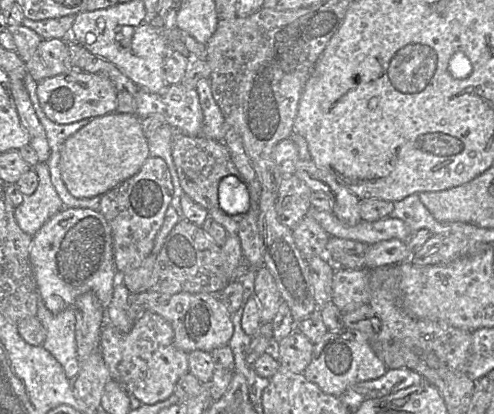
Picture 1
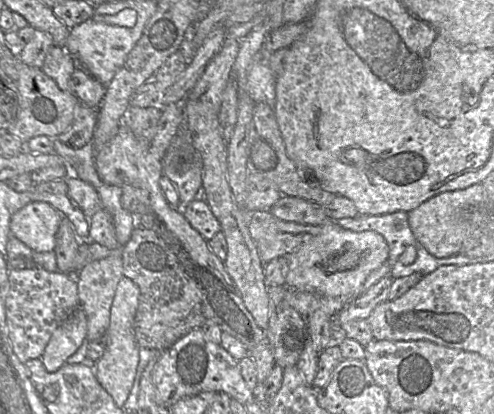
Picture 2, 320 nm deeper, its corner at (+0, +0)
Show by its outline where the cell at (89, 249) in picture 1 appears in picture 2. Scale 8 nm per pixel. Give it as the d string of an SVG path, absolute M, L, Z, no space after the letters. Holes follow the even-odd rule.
M30 202L11 218L11 235L37 252L55 248L55 237L64 216L46 202Z

